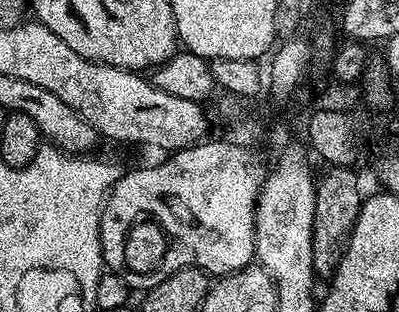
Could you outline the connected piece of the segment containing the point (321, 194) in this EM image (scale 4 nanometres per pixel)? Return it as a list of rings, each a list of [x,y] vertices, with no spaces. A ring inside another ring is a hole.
[[[331,167],[327,174],[318,178],[315,186],[316,207],[312,231],[312,269],[316,278],[330,279],[335,276],[343,258],[343,250],[355,220],[359,218],[359,208],[365,200],[365,193],[359,190],[359,177],[351,167]]]

